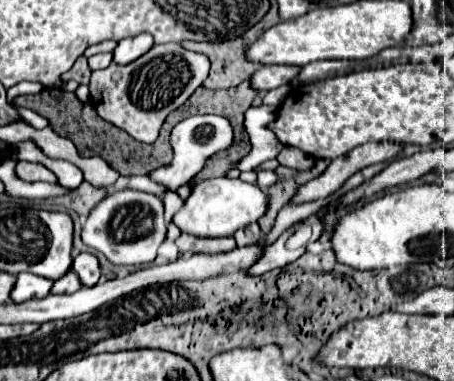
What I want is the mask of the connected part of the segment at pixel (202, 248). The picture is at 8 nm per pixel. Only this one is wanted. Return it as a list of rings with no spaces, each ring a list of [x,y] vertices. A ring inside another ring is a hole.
[[[179,235],[175,241],[179,247],[179,253],[219,253],[219,251],[231,251],[235,249],[233,237],[221,237],[221,239],[199,239],[193,235]]]

